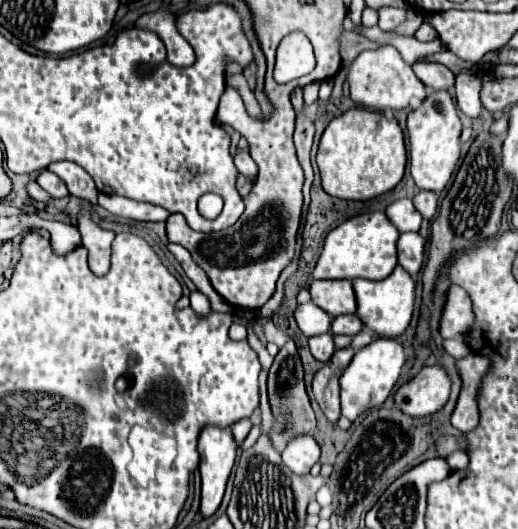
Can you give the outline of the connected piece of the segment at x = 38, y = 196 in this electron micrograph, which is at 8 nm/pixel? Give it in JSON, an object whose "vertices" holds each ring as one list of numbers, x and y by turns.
{"vertices":[[34,180,26,184,26,192,28,192,28,196,30,196,32,200,38,200,38,202,46,202,46,200,50,198,48,192,44,192,44,190,34,182]]}

